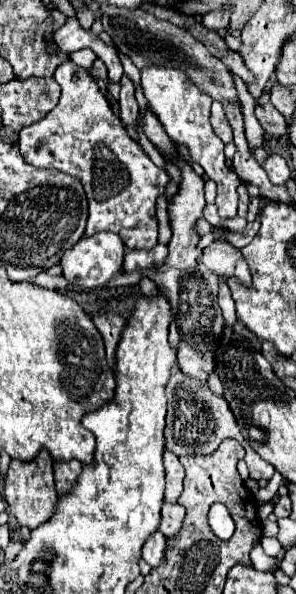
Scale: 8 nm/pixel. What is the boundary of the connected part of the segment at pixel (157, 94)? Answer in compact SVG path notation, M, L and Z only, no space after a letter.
M143 67L141 69L141 87L145 91L145 99L149 101L149 107L157 113L161 125L165 127L167 135L177 143L185 145L189 149L191 161L199 163L205 169L205 175L217 183L217 207L221 219L229 219L237 215L237 187L239 177L227 169L225 157L223 157L223 141L213 133L213 127L209 123L209 109L213 99L205 95L197 85L189 83L189 77L183 71L177 69L165 69L165 67Z

